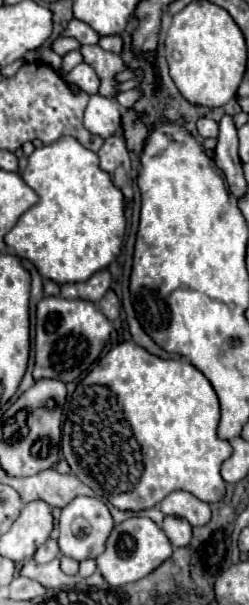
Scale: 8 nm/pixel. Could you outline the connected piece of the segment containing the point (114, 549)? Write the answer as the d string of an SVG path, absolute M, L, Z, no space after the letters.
M130 517L124 523L118 523L110 537L108 537L108 545L106 551L96 559L98 563L98 571L104 575L104 579L114 585L126 585L126 583L134 583L142 577L146 577L148 573L152 573L156 567L160 567L168 557L172 555L172 545L166 537L166 533L148 517Z

